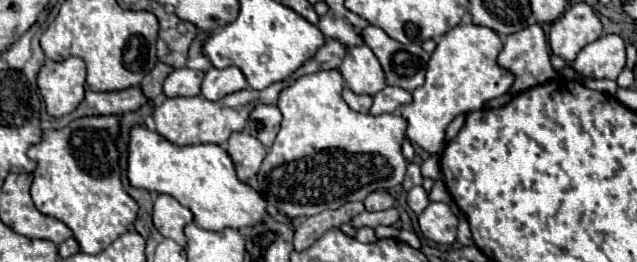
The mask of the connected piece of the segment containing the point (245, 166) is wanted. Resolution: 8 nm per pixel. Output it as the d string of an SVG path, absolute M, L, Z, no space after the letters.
M233 132L227 142L227 152L235 164L237 176L243 182L259 172L259 166L265 158L265 148L259 138L253 138L247 132Z

